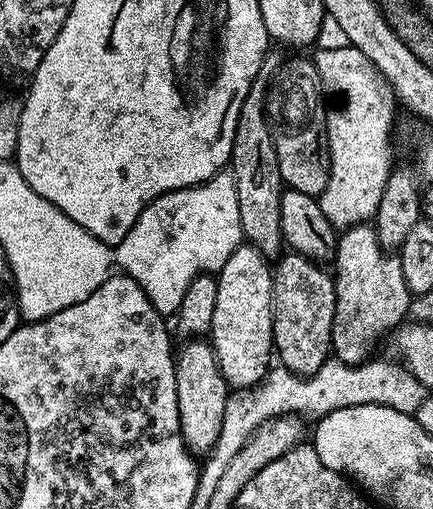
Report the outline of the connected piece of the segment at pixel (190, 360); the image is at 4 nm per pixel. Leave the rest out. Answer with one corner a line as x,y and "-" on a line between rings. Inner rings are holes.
192,338
184,349
175,353
176,389
178,390
178,414
180,415
180,434
193,449
211,449
219,436
220,420
226,410
230,386
224,380
218,366
216,352
211,343
204,338
-
196,419
209,420
209,424
199,424

